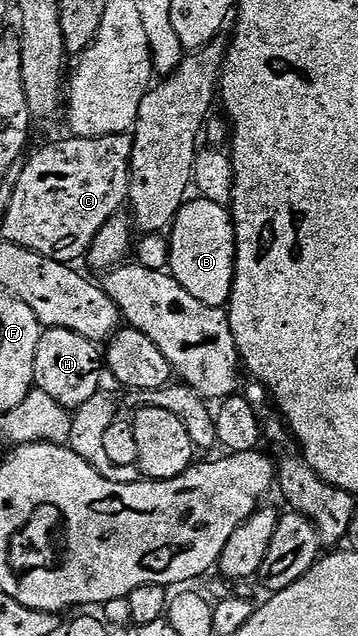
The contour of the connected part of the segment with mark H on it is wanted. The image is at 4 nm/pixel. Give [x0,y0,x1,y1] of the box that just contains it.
[33,328,103,408]

